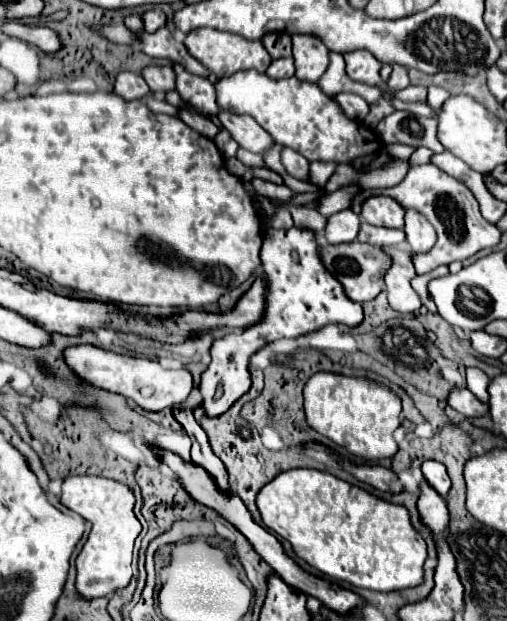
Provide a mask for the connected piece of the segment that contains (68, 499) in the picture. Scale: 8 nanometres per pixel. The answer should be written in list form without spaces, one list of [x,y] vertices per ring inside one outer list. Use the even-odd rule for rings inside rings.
[[[69,476],[63,482],[61,504],[81,518],[91,522],[91,530],[83,550],[79,552],[77,580],[75,588],[83,600],[111,596],[113,592],[125,588],[131,580],[131,560],[133,560],[133,542],[141,532],[141,524],[133,514],[133,492],[115,480],[101,476]]]

